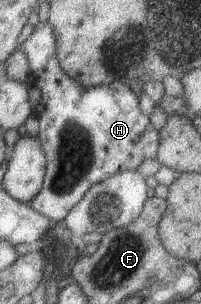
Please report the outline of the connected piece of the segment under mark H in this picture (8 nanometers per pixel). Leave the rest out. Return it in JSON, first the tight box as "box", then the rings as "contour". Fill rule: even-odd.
{"box":[22,20,161,224],"contour":[[[48,20],[35,27],[32,36],[22,43],[22,48],[30,61],[33,80],[42,92],[44,109],[39,116],[38,137],[42,141],[49,160],[47,177],[42,190],[29,202],[29,205],[47,212],[58,224],[64,222],[70,211],[81,202],[94,184],[105,181],[120,171],[139,169],[144,159],[158,156],[161,147],[161,131],[156,130],[152,120],[142,112],[140,97],[127,82],[116,80],[112,84],[86,87],[74,80],[62,68],[58,56],[57,36]]]}

